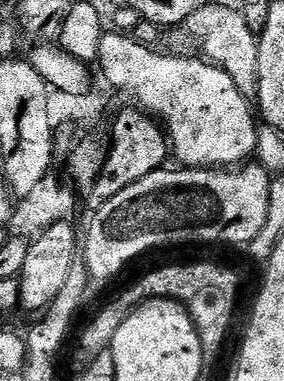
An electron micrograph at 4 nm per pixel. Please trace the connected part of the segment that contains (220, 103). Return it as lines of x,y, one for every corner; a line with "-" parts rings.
119,31
103,32
96,67
111,84
111,89
134,99
139,104
135,105
155,121
166,123
164,132
173,159
175,156
179,165
199,170
226,170
255,155
259,134
259,129
254,128
255,113
247,97
242,96
223,69
202,58
161,56
153,52
153,47
138,44
129,35
122,35

